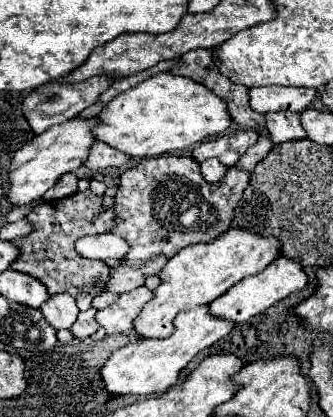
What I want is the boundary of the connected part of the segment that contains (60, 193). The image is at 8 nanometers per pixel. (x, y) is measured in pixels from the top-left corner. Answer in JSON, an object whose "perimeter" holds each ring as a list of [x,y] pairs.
{"perimeter":[[[65,173],[45,195],[43,199],[45,201],[57,201],[57,199],[63,199],[63,197],[69,197],[77,193],[77,177],[73,173]]]}

